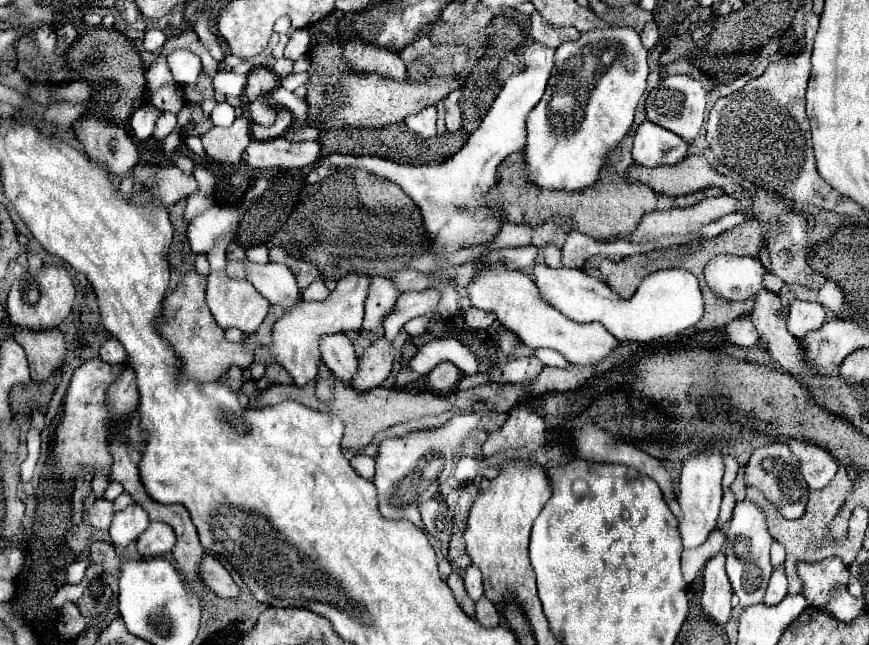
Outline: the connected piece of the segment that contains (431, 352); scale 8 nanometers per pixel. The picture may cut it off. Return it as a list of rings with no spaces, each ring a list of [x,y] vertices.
[[[444,338],[444,340],[432,340],[424,344],[418,354],[410,360],[410,368],[422,376],[426,376],[430,370],[434,370],[442,362],[452,362],[460,368],[464,376],[478,374],[478,358],[474,356],[468,346],[464,346],[456,338]]]

